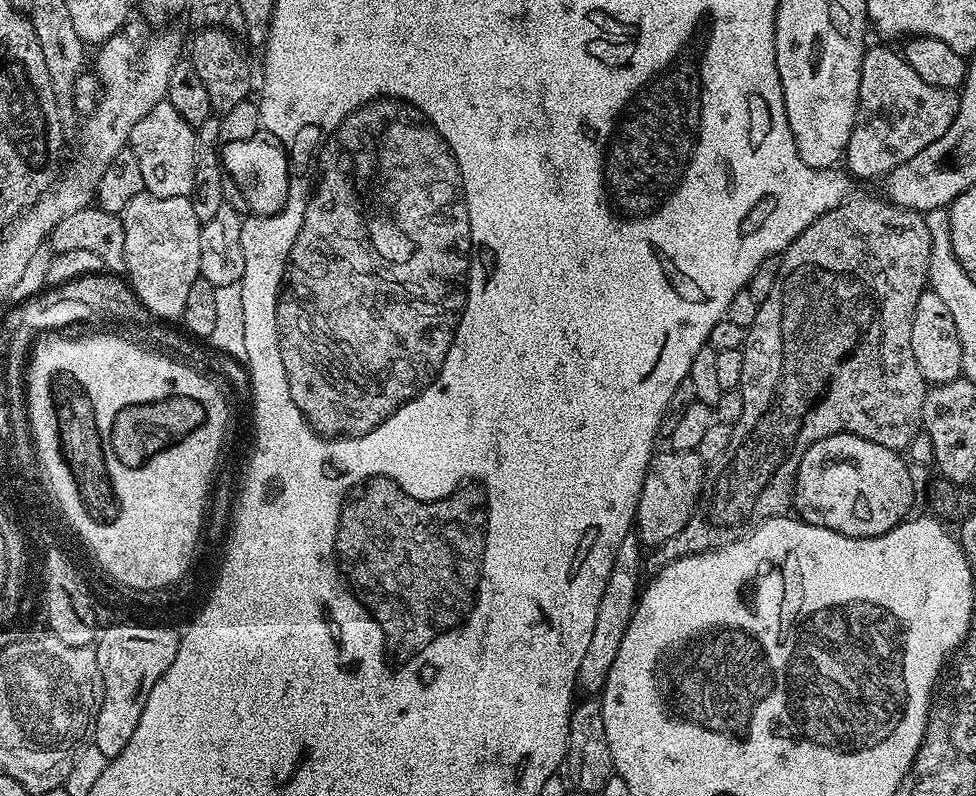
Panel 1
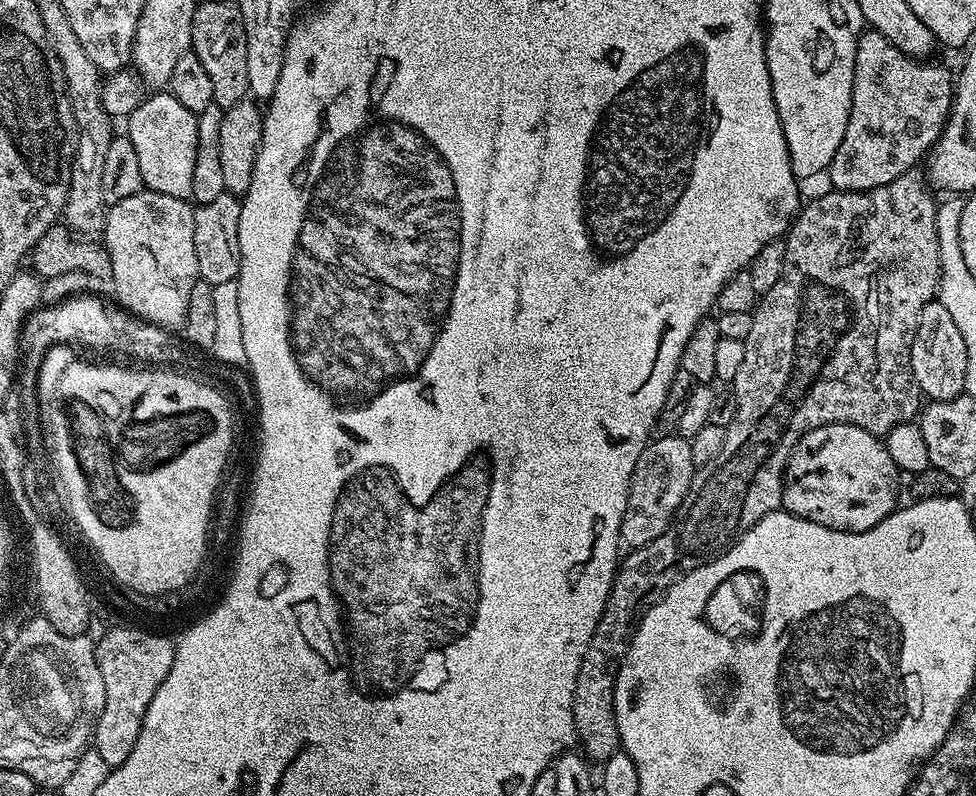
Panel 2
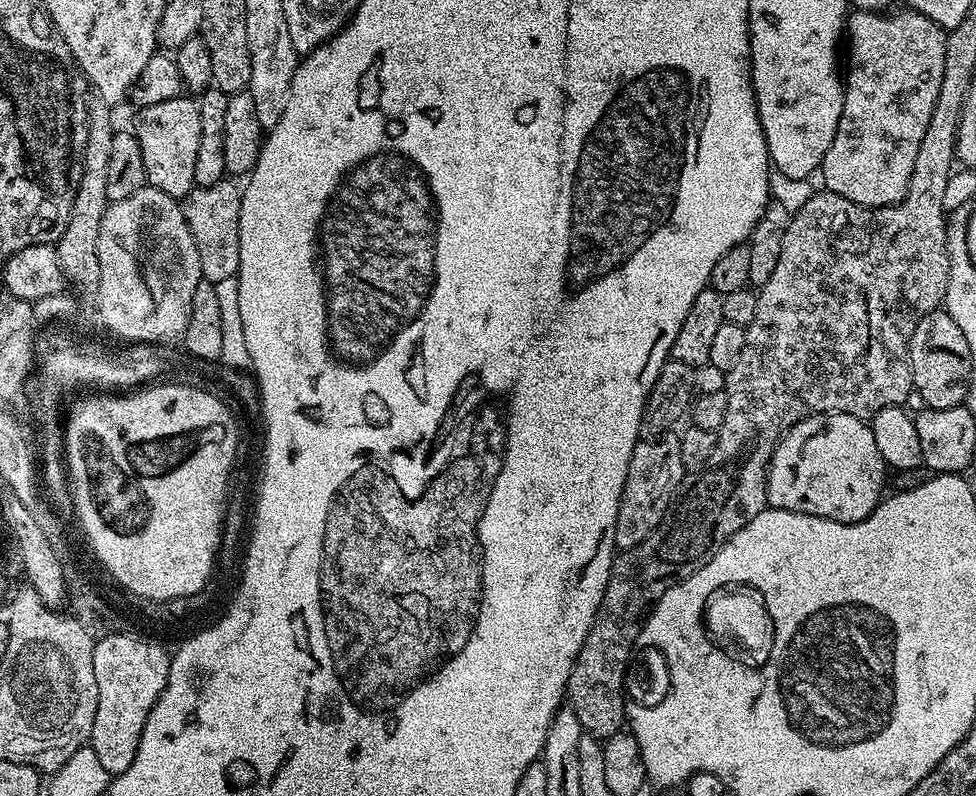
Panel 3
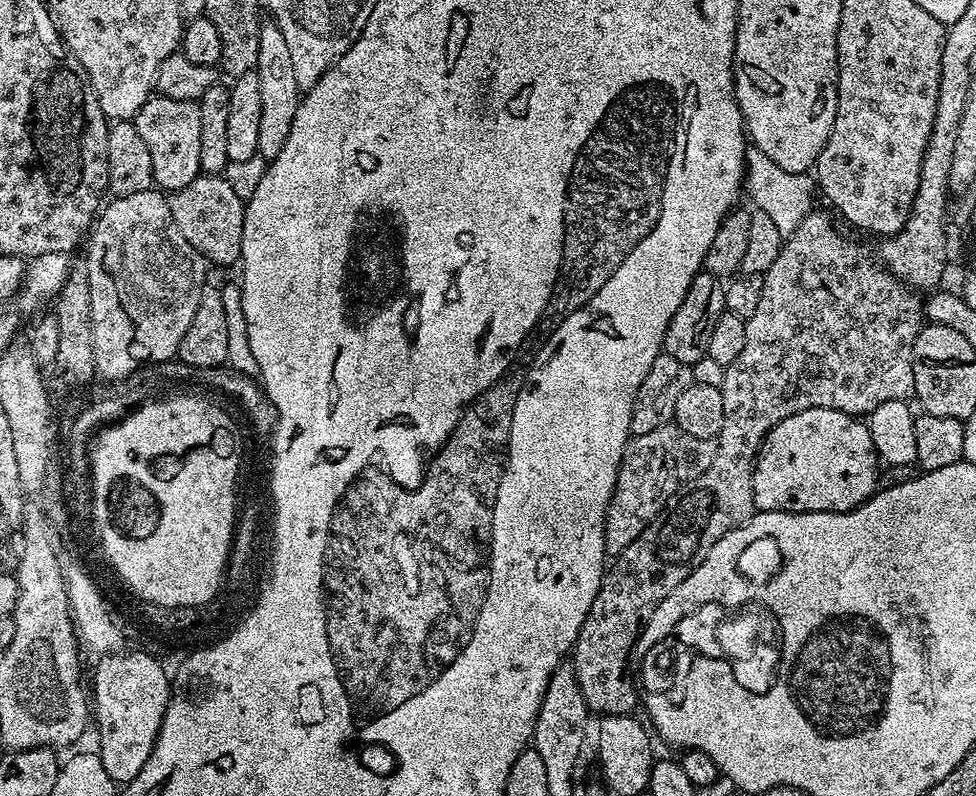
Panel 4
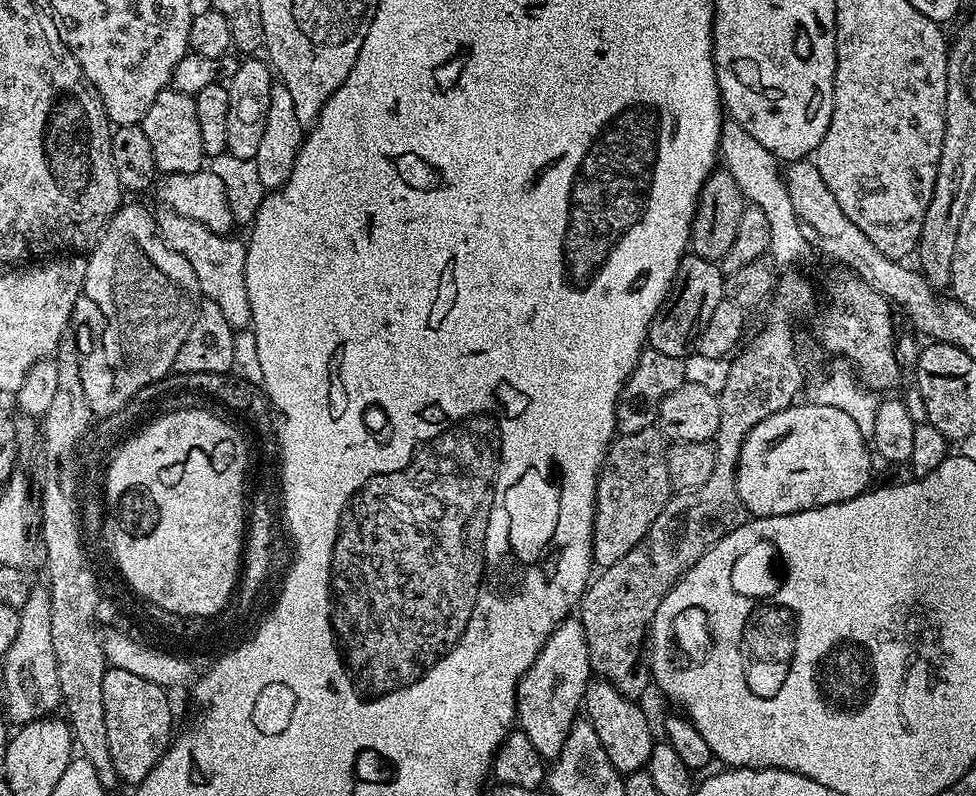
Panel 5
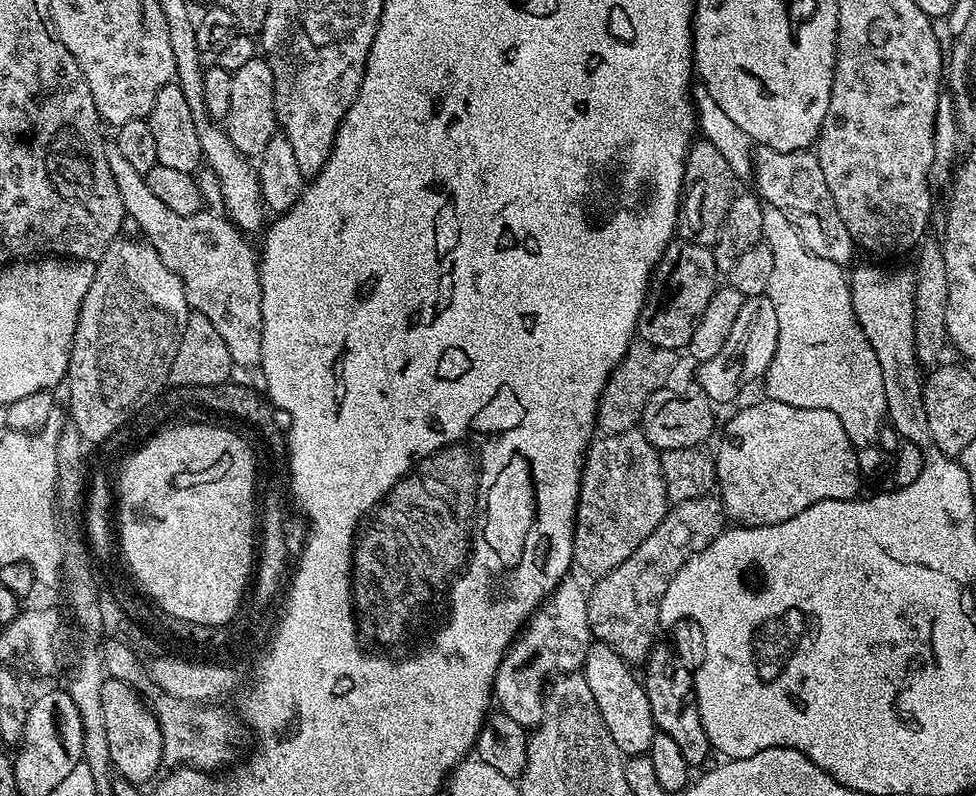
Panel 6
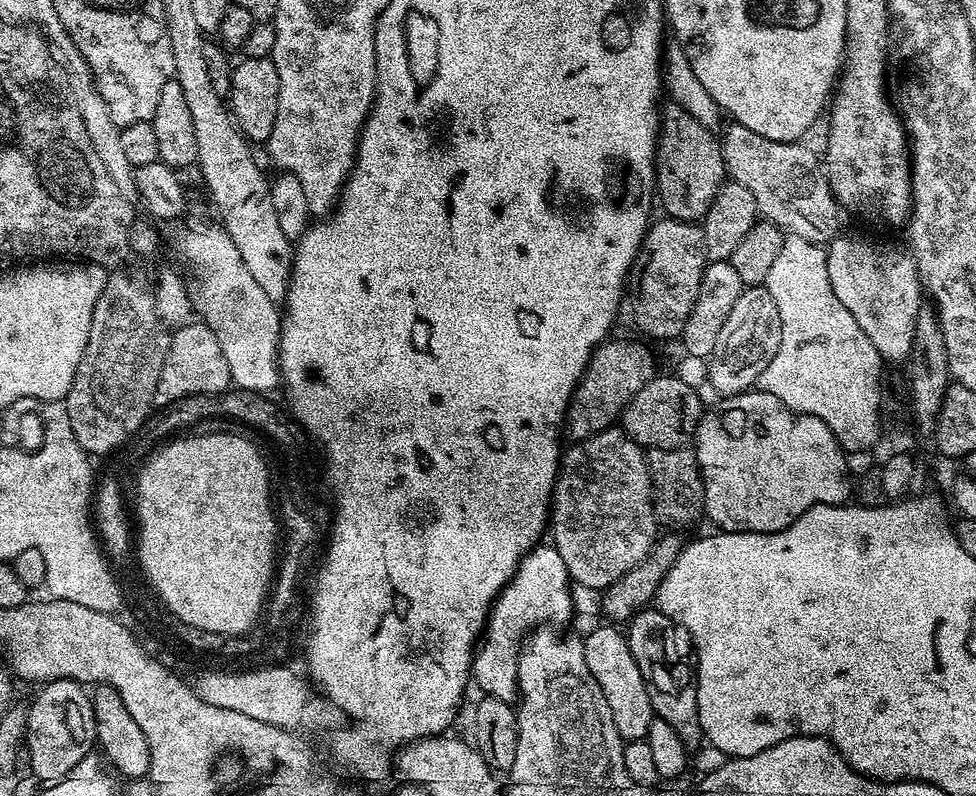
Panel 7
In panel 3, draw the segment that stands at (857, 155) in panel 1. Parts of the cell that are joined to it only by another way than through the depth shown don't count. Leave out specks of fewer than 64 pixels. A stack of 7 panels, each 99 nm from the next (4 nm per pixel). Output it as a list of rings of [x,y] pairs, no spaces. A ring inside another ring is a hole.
[[[903,10],[888,16],[884,12],[853,11],[846,20],[846,52],[848,48],[848,73],[843,73],[844,101],[842,102],[842,118],[838,118],[838,130],[834,134],[834,142],[830,142],[830,150],[826,150],[826,158],[820,164],[818,176],[824,179],[823,187],[842,198],[850,198],[858,206],[867,208],[889,208],[898,204],[908,193],[908,183],[914,170],[914,158],[918,158],[918,150],[922,146],[922,138],[926,138],[926,128],[930,126],[930,116],[934,114],[934,106],[938,106],[938,92],[942,90],[942,70],[946,70],[946,42],[948,32],[939,28],[934,21],[926,18],[921,12]]]

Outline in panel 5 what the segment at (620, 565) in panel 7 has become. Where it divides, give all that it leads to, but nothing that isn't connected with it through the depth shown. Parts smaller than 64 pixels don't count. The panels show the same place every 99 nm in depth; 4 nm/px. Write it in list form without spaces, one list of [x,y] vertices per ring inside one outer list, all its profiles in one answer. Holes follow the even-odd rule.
[[[659,427],[638,430],[638,434],[617,435],[604,455],[600,477],[596,483],[596,513],[592,527],[592,558],[597,569],[614,566],[618,558],[626,558],[638,542],[654,526],[654,518],[672,499],[674,489],[668,469],[668,445]]]

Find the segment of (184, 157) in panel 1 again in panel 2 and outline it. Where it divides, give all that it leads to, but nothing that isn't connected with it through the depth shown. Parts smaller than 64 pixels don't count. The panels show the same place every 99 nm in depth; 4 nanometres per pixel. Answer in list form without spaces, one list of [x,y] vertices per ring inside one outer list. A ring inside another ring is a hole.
[[[156,90],[145,95],[142,106],[126,117],[126,135],[130,142],[134,142],[134,150],[138,154],[138,163],[142,169],[145,189],[158,194],[170,194],[170,198],[179,200],[192,200],[192,187],[194,186],[194,158],[198,150],[198,122],[197,113],[186,110],[178,98],[174,98],[167,90]]]

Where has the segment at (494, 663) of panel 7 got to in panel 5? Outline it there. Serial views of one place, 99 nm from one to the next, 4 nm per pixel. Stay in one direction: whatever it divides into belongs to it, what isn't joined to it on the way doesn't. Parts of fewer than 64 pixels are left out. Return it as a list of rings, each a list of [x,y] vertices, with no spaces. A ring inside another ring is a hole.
[[[569,618],[556,625],[538,658],[526,670],[516,687],[518,728],[534,742],[534,750],[546,762],[554,761],[562,750],[584,703],[589,680],[594,673],[586,646],[586,634],[579,619]]]

